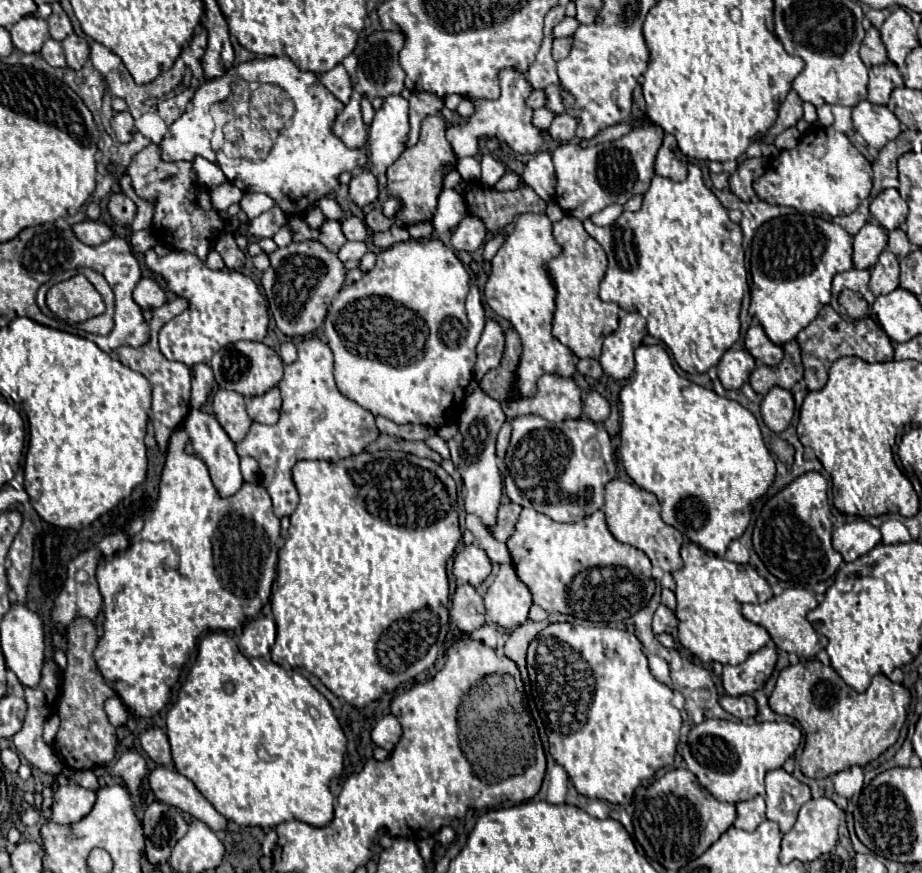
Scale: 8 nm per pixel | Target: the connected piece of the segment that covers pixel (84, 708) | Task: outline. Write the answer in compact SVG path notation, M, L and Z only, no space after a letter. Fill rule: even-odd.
M76 618L68 628L68 666L62 680L62 696L58 700L60 730L56 748L64 758L64 766L70 770L90 770L108 764L116 754L116 728L110 724L104 710L104 702L114 690L104 682L96 660L92 656L98 642L94 624L88 618Z

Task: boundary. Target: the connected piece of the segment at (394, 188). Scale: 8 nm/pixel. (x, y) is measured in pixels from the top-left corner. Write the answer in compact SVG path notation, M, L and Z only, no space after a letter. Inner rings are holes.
M434 114L434 116L426 116L422 120L422 128L420 128L420 140L416 146L404 150L400 154L400 158L388 166L388 190L402 198L404 208L402 212L394 218L386 218L382 214L380 207L376 207L369 212L364 222L370 226L374 232L383 232L388 230L392 225L408 226L410 222L424 222L424 220L432 220L434 212L436 212L436 202L438 202L438 194L442 192L442 180L446 176L448 170L456 168L456 156L452 146L448 144L446 136L444 136L446 124L444 118Z

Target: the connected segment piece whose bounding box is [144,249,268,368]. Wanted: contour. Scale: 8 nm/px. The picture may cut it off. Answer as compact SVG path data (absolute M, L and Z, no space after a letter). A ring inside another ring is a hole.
M150 249L144 256L144 264L152 274L164 278L172 294L188 300L188 310L160 330L160 352L168 360L176 360L192 368L200 362L208 364L214 352L226 344L238 340L264 340L268 330L268 304L252 278L236 270L210 270L190 252L168 252L158 256L154 249Z

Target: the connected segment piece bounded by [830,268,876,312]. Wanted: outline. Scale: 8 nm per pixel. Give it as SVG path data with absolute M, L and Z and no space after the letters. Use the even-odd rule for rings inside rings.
M852 268L852 270L848 270L848 272L836 274L834 280L832 280L832 302L830 302L832 308L834 308L836 312L840 312L840 306L838 306L836 298L838 298L838 294L840 294L844 288L854 290L854 292L860 292L862 298L872 306L872 302L876 300L876 296L870 292L868 280L870 280L870 272L868 272L868 270L856 270L856 268Z

